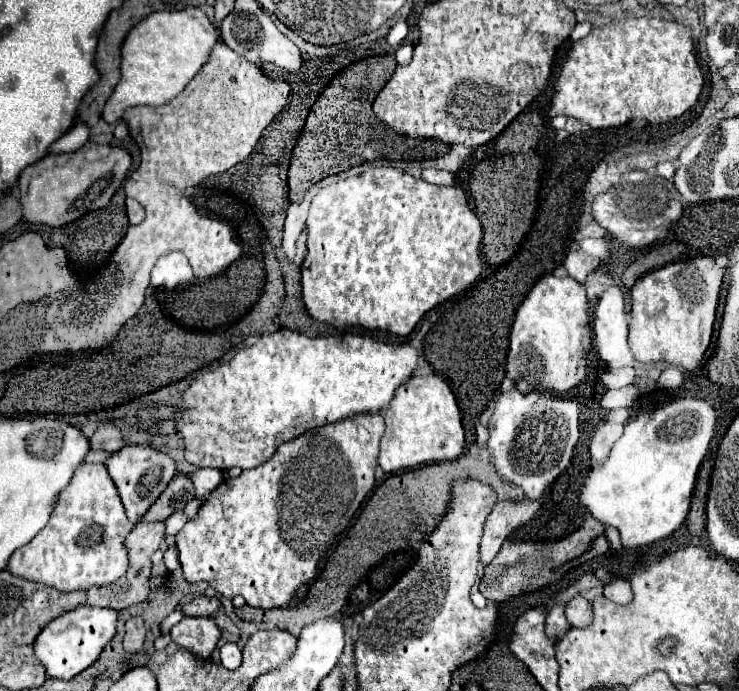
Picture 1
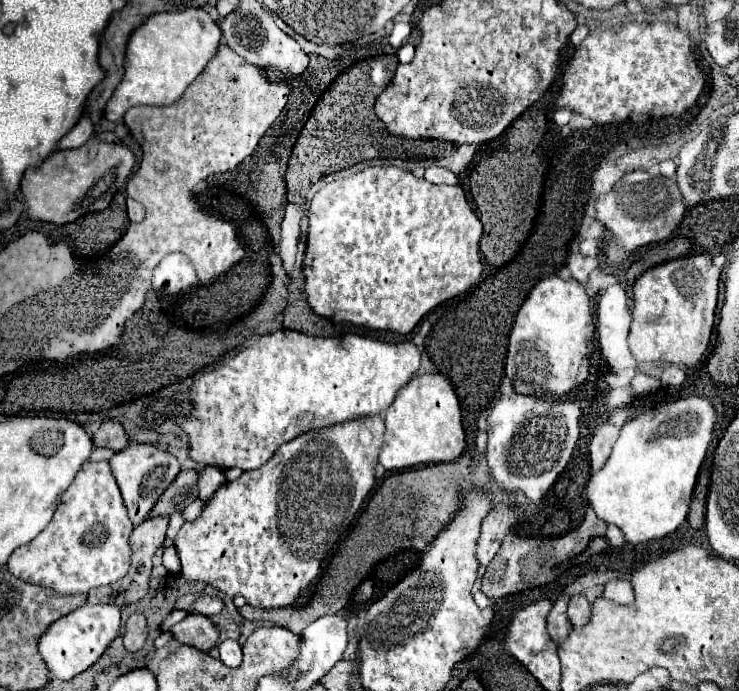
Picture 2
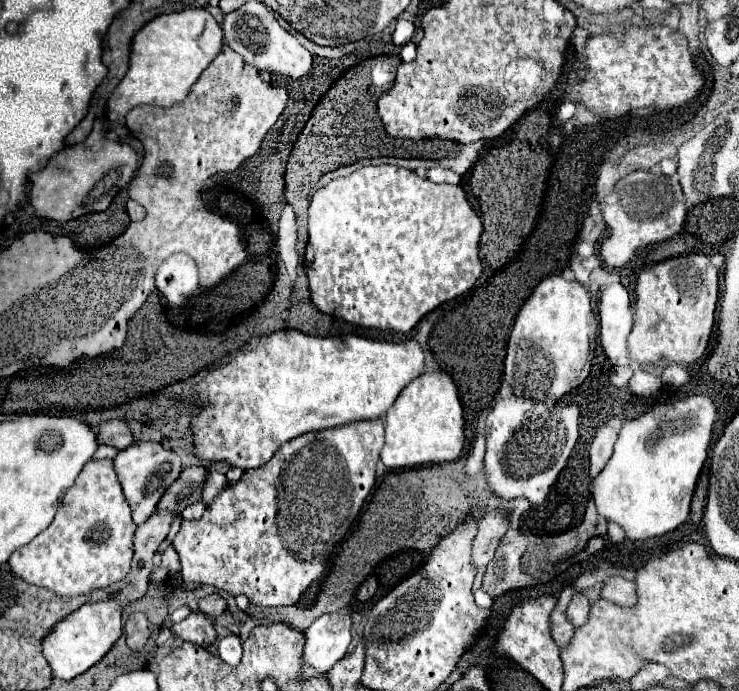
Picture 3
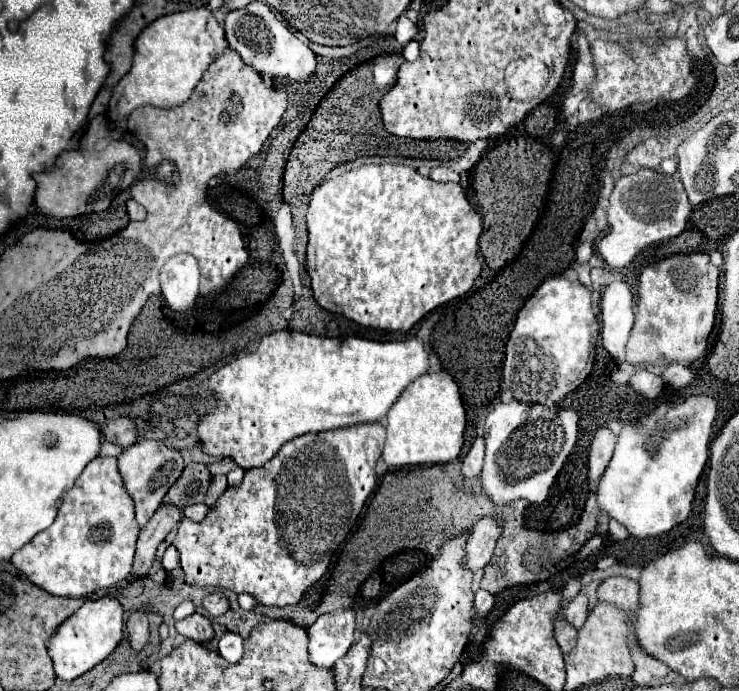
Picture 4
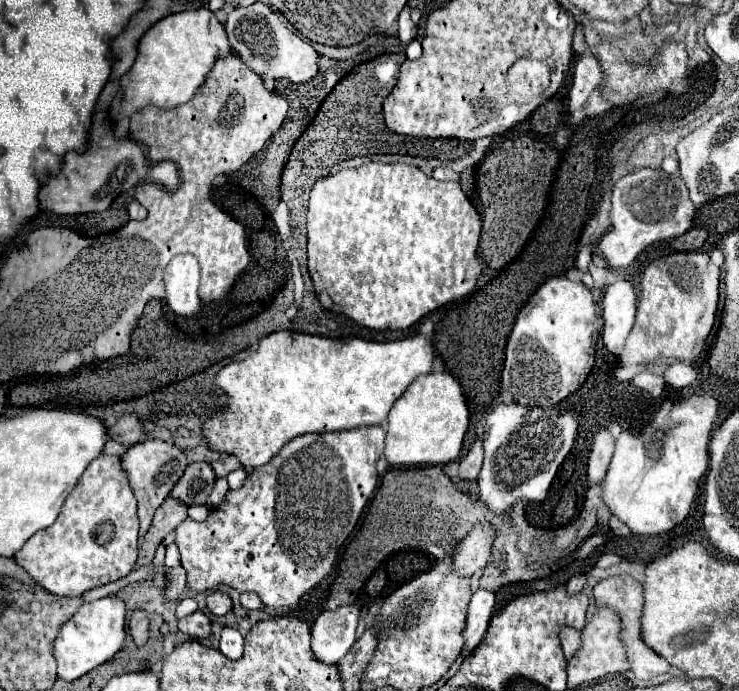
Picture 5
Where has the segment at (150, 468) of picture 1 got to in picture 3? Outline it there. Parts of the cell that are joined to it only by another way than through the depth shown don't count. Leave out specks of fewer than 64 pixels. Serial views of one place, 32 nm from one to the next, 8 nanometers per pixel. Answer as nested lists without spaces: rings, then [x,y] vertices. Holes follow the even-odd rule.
[[[136,442],[114,458],[116,464],[116,474],[120,476],[124,494],[128,496],[128,502],[132,504],[132,518],[140,526],[144,524],[156,510],[156,504],[168,490],[168,486],[180,476],[182,472],[182,462],[180,456],[172,450],[166,450],[160,442]]]

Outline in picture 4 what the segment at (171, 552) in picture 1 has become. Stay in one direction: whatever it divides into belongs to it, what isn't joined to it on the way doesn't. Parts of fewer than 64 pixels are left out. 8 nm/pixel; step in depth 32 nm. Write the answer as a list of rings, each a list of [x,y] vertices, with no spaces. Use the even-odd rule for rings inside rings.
[[[170,544],[170,546],[166,548],[166,554],[164,554],[164,558],[162,558],[162,566],[164,566],[166,570],[174,570],[174,568],[180,566],[180,556],[178,556],[178,550],[176,550],[174,544]]]

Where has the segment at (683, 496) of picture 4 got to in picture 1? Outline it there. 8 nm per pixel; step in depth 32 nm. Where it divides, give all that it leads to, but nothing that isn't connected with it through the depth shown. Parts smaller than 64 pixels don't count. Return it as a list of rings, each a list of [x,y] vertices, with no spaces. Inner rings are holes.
[[[682,398],[630,420],[608,460],[586,476],[580,504],[604,526],[616,526],[626,548],[670,536],[688,516],[696,474],[708,452],[714,422],[714,408],[700,398]]]

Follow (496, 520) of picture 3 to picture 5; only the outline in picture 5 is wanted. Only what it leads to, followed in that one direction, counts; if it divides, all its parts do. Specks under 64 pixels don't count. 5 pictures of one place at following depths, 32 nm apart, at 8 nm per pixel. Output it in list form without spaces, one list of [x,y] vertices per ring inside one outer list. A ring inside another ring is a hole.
[[[482,522],[476,526],[466,540],[462,540],[452,556],[452,570],[460,578],[470,578],[476,570],[482,570],[486,566],[490,544],[494,538],[494,530],[488,522]]]

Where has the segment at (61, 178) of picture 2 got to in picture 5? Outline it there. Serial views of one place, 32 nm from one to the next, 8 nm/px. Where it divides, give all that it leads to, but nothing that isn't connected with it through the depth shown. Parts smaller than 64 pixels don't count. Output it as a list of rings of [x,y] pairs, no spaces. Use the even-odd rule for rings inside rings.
[[[98,112],[94,116],[94,126],[92,126],[92,136],[90,136],[90,142],[88,142],[88,150],[84,154],[76,154],[76,152],[68,152],[64,156],[64,166],[62,166],[62,172],[54,178],[40,178],[42,180],[42,192],[40,192],[40,204],[42,208],[48,208],[56,214],[86,214],[86,212],[100,212],[100,210],[106,210],[112,200],[122,194],[122,192],[128,192],[132,188],[136,188],[138,184],[142,182],[156,182],[160,186],[164,186],[166,190],[176,190],[180,186],[180,172],[176,168],[174,162],[150,162],[140,144],[130,140],[130,138],[114,138],[114,134],[108,134],[108,118],[106,116],[100,116],[104,114]]]

